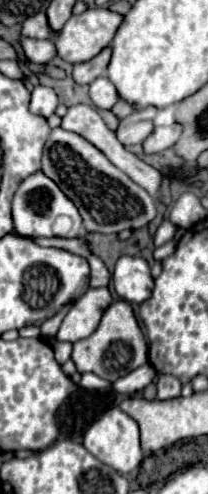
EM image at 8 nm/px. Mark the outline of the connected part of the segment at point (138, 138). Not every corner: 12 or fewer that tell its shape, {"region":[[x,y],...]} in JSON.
{"region":[[153,107],[119,121],[117,139],[125,147],[153,133]]}

